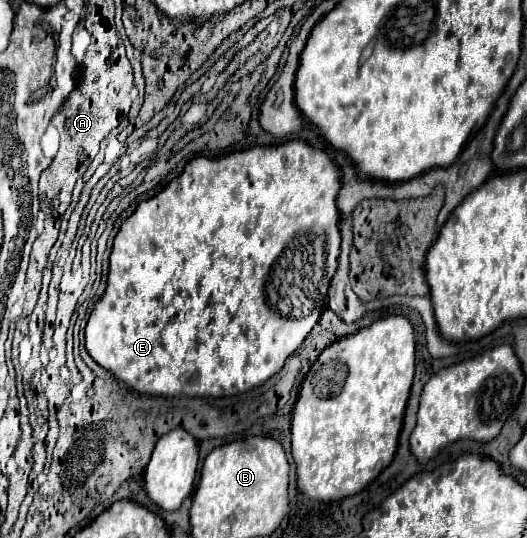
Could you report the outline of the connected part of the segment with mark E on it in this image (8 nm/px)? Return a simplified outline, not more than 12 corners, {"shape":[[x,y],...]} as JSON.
{"shape":[[189,160],[85,328],[151,396],[273,378],[327,306],[339,164]]}

